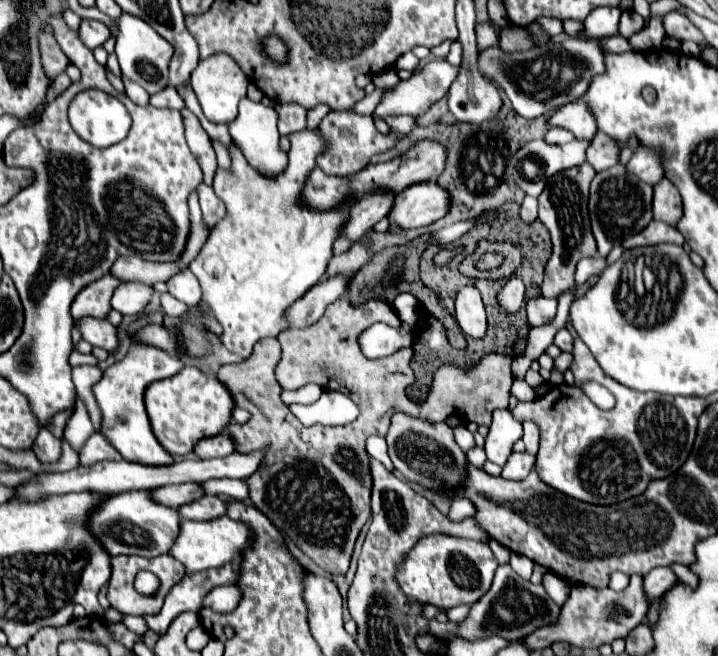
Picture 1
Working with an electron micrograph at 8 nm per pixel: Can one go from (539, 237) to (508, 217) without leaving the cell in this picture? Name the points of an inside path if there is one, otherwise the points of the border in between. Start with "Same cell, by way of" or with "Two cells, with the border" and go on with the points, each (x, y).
Same cell, by way of (526, 230)

